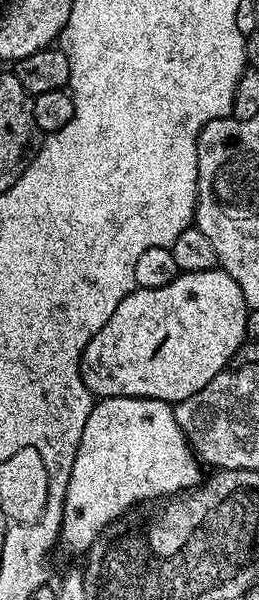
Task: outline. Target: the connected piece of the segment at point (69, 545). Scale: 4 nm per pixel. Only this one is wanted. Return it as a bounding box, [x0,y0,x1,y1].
[60,397,204,555]

